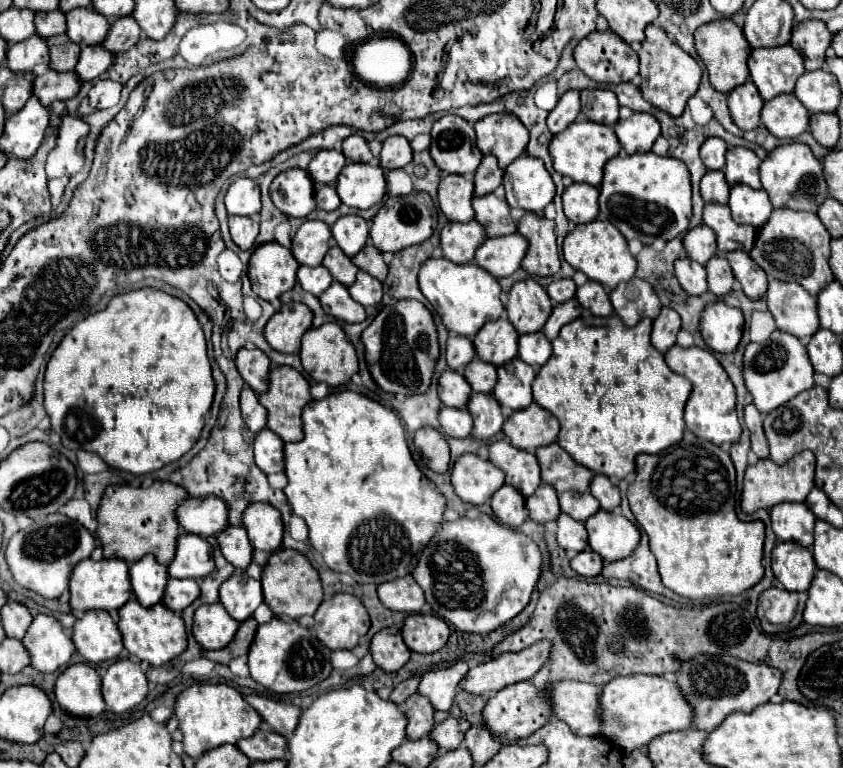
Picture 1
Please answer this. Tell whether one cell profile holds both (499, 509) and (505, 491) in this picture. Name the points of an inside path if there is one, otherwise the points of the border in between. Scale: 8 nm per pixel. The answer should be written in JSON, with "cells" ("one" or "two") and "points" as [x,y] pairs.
{"cells":"one","points":[[507,504]]}

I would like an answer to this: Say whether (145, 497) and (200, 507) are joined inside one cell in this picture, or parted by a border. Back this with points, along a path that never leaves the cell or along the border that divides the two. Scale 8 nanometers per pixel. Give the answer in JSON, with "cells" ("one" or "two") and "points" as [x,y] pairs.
{"cells":"two","points":[[183,532],[177,522],[175,510],[187,498]]}

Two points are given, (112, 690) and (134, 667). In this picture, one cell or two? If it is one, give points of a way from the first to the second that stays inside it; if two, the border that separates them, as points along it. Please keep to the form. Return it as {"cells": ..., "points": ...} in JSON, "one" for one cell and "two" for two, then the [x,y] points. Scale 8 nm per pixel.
{"cells":"one","points":[[121,690]]}

